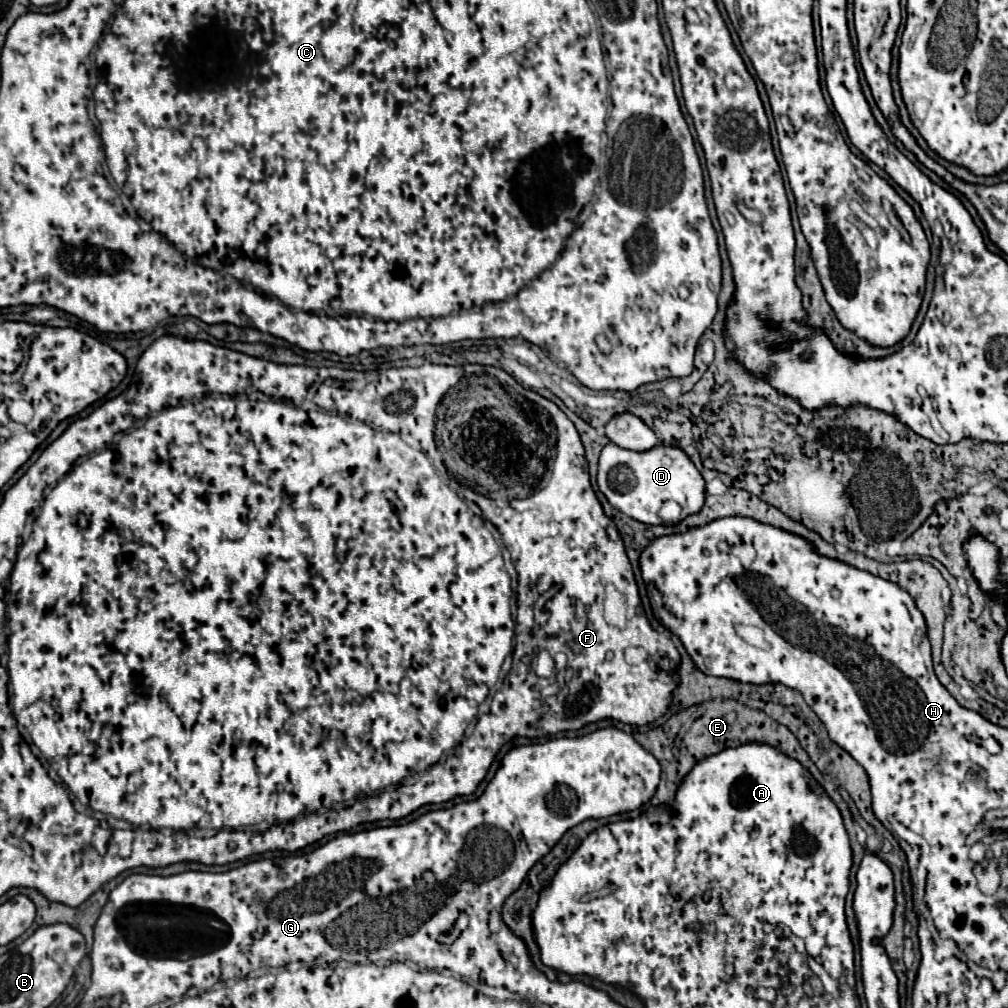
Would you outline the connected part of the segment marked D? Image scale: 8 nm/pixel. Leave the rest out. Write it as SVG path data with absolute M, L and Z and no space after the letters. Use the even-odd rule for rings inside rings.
M608 443L600 453L596 481L598 489L614 509L646 525L660 525L658 509L664 499L674 499L682 507L682 519L698 513L706 501L706 487L700 471L686 453L672 445L656 445L650 453L634 453Z

